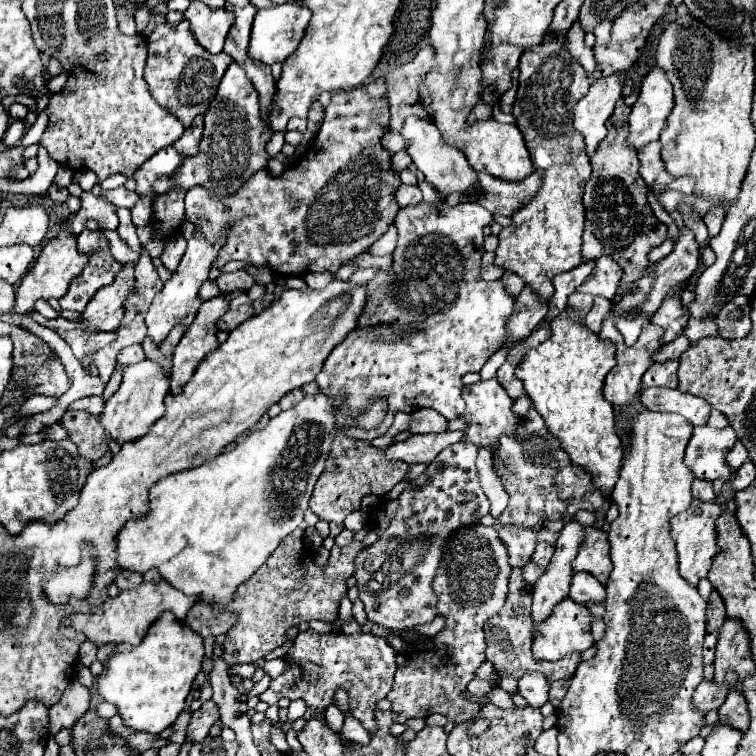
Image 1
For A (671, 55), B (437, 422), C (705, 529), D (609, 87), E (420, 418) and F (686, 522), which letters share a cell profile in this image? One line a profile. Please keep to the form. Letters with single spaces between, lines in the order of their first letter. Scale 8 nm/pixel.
A
B E
C F
D

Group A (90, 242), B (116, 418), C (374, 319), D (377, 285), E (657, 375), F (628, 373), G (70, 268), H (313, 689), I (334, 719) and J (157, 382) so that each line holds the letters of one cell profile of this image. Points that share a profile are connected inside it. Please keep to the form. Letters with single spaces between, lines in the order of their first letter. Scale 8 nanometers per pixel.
A
B J
C D
E
F
G
H
I

